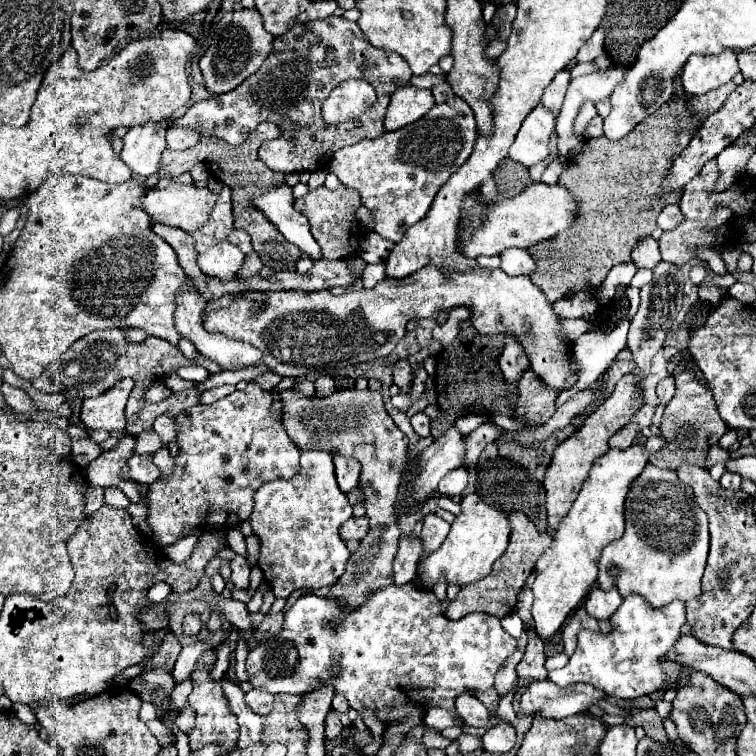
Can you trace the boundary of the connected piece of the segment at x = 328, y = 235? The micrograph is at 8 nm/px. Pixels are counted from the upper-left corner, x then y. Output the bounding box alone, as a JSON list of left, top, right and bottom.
[294,186,360,258]

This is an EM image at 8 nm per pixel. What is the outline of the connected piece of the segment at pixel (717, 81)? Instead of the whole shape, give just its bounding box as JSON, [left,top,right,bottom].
[682,48,738,96]

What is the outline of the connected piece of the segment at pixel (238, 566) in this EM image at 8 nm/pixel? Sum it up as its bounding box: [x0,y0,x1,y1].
[230,556,250,590]

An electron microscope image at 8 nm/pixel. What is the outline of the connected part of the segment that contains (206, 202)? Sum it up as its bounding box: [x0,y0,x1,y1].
[140,182,218,232]

